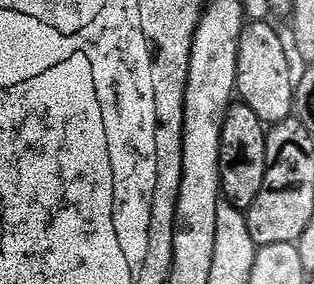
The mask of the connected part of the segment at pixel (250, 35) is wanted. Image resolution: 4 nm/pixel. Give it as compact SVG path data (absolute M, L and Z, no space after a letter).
M253 26L242 31L241 41L237 43L237 87L236 95L254 112L266 126L284 125L284 120L295 112L295 83L289 73L289 56L285 53L285 44L267 26Z

